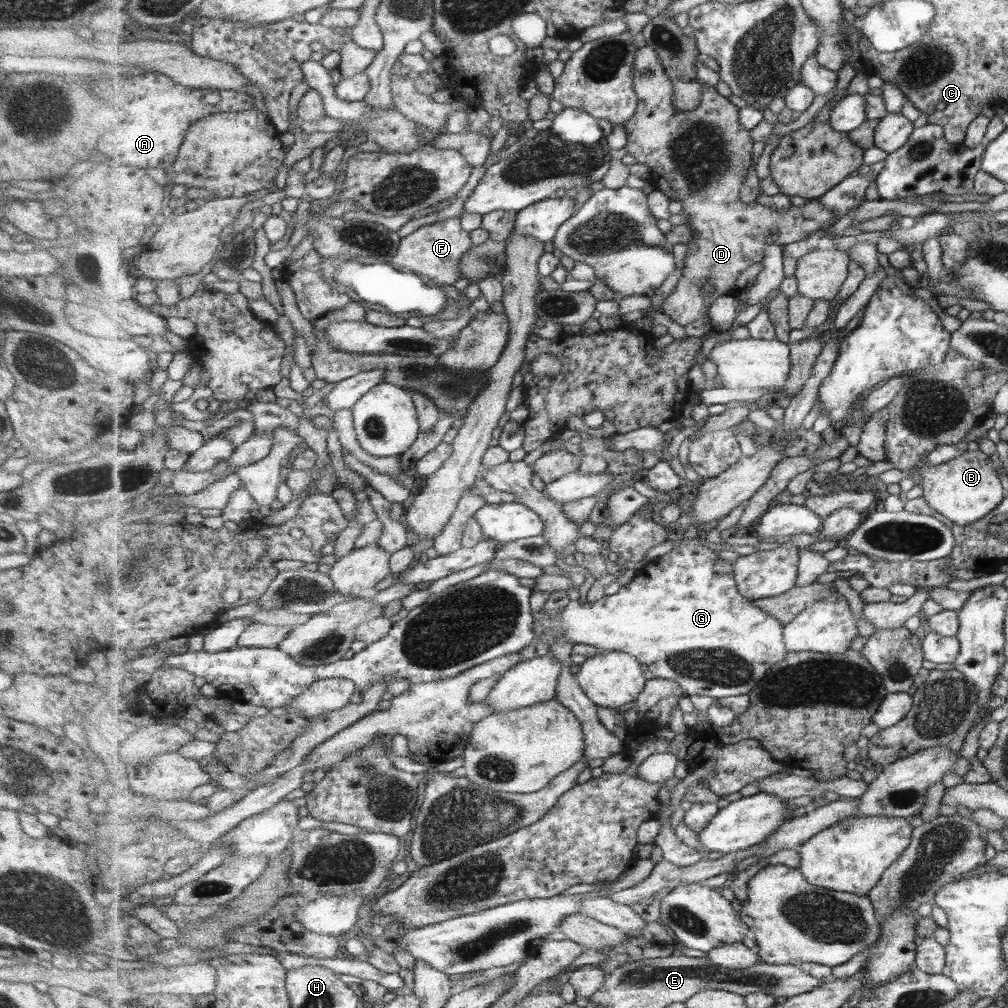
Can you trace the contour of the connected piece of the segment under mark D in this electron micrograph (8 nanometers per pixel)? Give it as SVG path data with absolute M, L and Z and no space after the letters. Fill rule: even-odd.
M640 43L640 50L633 65L633 88L636 90L640 107L636 116L625 126L628 143L625 150L627 159L649 166L655 187L669 196L669 199L686 213L689 228L694 230L694 238L687 242L688 250L684 257L684 269L677 288L664 300L661 306L663 314L669 316L681 326L687 326L699 318L709 318L709 309L714 300L721 296L738 297L745 289L739 289L735 284L741 274L753 266L755 262L762 262L765 258L767 236L780 232L776 238L783 246L799 242L819 232L823 227L835 221L835 212L831 212L819 199L808 199L802 207L793 207L785 212L774 210L769 206L761 206L756 202L745 204L741 200L741 186L747 180L747 172L753 162L753 138L749 131L741 125L740 109L729 102L729 98L721 96L715 86L701 86L702 109L682 112L675 109L675 87L665 73L665 65L656 49L648 44ZM707 283L716 286L716 292L704 294L702 290Z

